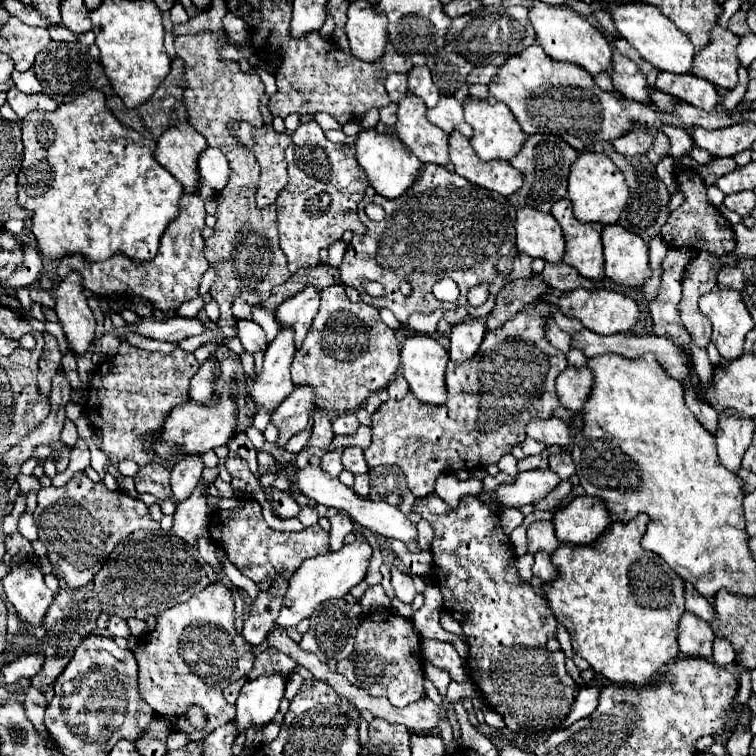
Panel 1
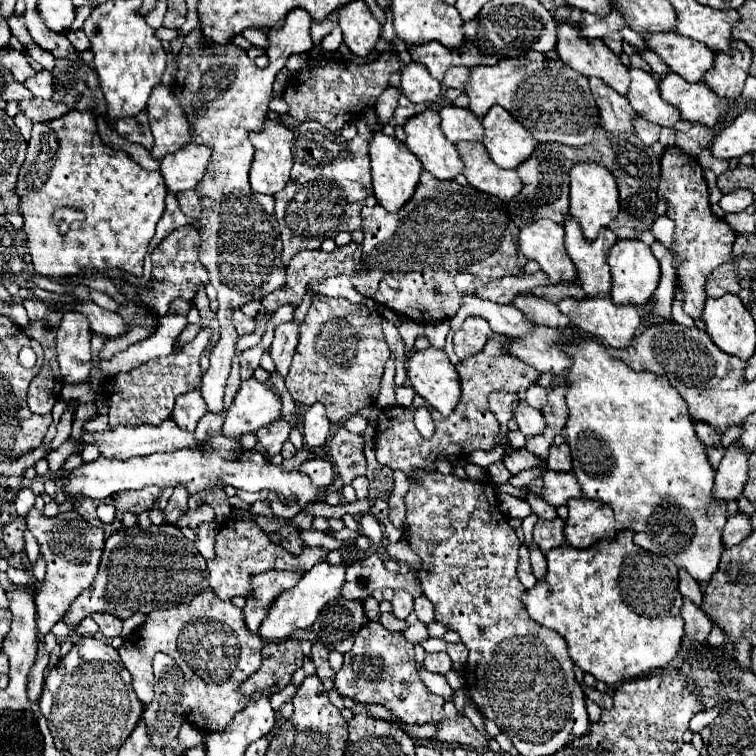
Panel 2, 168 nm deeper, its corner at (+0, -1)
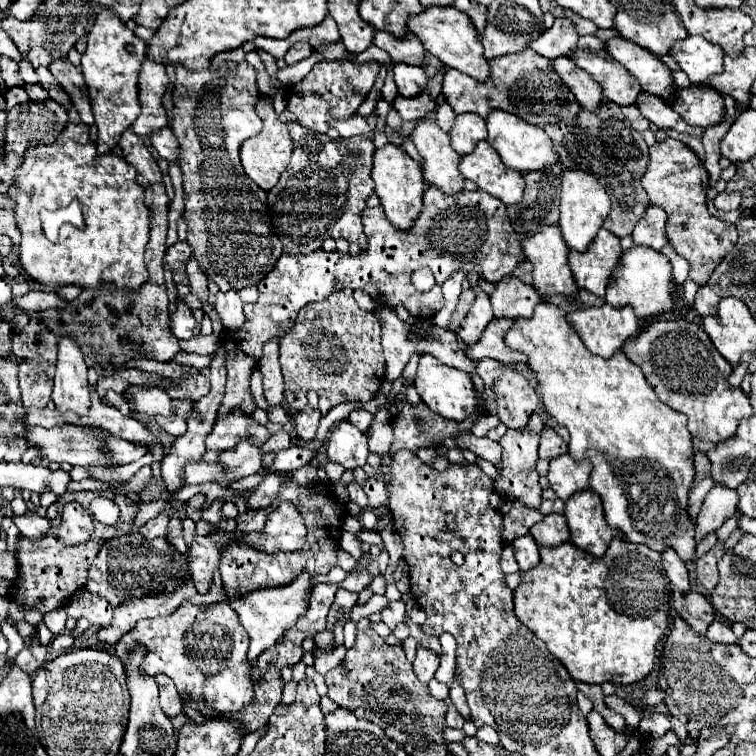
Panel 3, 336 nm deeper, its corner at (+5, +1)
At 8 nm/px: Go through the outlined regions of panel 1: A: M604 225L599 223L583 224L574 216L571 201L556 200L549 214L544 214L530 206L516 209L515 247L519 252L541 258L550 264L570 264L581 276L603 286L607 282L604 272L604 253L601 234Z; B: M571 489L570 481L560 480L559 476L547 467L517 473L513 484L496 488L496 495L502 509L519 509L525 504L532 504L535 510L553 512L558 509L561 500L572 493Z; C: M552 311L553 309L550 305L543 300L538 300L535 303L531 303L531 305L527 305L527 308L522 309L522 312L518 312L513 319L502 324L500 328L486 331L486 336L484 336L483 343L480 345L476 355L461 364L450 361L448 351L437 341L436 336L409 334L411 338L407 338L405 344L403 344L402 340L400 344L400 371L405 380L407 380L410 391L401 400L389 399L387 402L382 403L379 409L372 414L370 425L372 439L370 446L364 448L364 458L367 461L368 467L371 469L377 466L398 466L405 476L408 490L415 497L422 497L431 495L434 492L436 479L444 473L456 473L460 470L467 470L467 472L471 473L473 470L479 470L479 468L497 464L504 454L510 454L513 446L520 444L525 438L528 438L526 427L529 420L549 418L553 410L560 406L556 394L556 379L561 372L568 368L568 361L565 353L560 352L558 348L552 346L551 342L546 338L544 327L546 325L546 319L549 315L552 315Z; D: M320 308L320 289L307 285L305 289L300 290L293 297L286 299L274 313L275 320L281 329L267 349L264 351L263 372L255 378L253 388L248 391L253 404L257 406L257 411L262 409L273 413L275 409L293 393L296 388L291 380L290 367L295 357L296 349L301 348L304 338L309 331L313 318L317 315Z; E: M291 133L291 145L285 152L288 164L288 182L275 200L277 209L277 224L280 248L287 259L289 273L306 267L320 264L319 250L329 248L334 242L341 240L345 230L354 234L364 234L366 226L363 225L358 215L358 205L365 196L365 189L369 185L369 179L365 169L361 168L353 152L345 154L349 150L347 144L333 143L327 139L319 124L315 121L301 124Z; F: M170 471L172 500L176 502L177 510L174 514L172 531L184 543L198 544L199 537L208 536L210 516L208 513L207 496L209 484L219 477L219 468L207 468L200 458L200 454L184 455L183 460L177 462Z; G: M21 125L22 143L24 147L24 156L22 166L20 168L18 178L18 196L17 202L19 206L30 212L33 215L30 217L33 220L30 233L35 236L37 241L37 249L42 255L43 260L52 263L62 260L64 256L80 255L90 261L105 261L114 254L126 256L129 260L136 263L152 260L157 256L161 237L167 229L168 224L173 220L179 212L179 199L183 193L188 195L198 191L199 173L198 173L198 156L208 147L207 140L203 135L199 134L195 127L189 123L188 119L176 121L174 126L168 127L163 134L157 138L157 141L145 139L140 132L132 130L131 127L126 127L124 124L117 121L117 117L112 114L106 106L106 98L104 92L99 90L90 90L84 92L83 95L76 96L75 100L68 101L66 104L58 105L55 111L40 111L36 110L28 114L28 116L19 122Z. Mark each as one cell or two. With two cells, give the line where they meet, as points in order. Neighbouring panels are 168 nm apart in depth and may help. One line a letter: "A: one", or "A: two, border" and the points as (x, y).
A: two, border (550, 212), (559, 224), (564, 238), (564, 262)
B: two, border (562, 482), (548, 494), (534, 505)
C: two, border (450, 361), (444, 374), (446, 399), (440, 405), (420, 401), (410, 390)
D: two, border (281, 329), (288, 327), (292, 331), (293, 345), (296, 348)
E: one
F: two, border (204, 466), (200, 473), (200, 479), (191, 495), (176, 503)
G: two, border (156, 141), (153, 152), (154, 157), (178, 181), (184, 192)

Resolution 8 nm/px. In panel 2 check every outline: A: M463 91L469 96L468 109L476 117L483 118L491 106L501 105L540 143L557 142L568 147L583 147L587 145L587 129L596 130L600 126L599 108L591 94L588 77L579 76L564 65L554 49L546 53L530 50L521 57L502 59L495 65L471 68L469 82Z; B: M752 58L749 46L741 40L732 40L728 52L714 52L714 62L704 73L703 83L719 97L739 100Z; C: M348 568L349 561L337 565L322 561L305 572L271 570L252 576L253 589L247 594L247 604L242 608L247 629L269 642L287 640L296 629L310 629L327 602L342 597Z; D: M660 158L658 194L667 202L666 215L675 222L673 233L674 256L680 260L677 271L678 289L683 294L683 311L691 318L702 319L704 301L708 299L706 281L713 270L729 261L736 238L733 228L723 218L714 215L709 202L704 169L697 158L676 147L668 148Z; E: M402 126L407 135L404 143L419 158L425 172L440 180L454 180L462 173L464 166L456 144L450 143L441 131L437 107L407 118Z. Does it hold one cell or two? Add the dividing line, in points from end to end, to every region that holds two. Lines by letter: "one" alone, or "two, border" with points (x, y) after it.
A: one
B: one
C: two, border (302, 572), (298, 581), (287, 588), (270, 606), (260, 623), (258, 634)
D: one
E: one

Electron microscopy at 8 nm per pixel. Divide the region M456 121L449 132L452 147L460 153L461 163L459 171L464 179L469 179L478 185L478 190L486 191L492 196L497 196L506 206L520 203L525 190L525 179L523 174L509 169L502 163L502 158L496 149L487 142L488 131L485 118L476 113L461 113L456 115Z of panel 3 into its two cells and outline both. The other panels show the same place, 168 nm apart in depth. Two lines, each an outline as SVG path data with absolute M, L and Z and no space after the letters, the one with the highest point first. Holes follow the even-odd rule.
M461 113L456 115L456 121L449 132L452 147L460 156L475 151L476 144L487 141L488 131L485 118L476 113Z
M480 141L475 151L461 156L459 171L464 179L476 183L478 190L497 196L506 206L520 203L523 198L523 174L506 167L490 142Z

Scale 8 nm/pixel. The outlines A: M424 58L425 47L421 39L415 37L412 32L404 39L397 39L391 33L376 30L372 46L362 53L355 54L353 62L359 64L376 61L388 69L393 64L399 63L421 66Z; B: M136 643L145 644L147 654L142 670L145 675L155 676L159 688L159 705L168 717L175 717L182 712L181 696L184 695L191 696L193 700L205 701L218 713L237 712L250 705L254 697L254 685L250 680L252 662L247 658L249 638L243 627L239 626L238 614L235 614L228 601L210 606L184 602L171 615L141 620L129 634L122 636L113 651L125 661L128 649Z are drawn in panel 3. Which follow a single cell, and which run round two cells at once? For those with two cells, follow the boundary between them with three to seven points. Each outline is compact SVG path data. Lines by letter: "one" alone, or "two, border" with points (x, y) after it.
A: two, border (372, 45), (381, 48), (391, 58), (393, 63)
B: two, border (155, 676), (159, 673), (165, 674), (180, 696)

